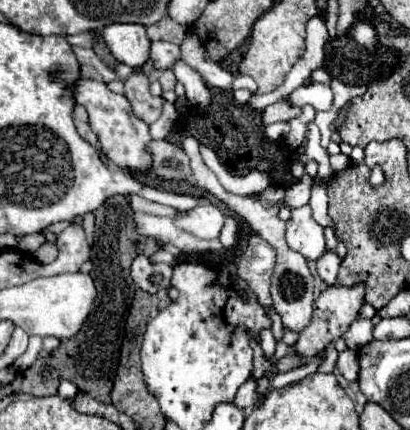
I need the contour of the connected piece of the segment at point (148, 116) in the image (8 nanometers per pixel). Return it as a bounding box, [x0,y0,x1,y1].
[124,71,162,123]

